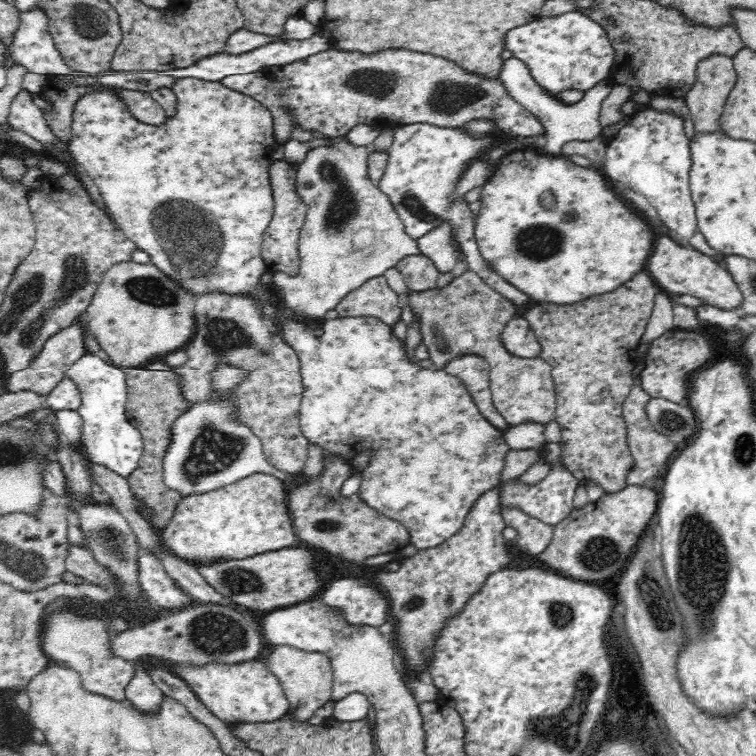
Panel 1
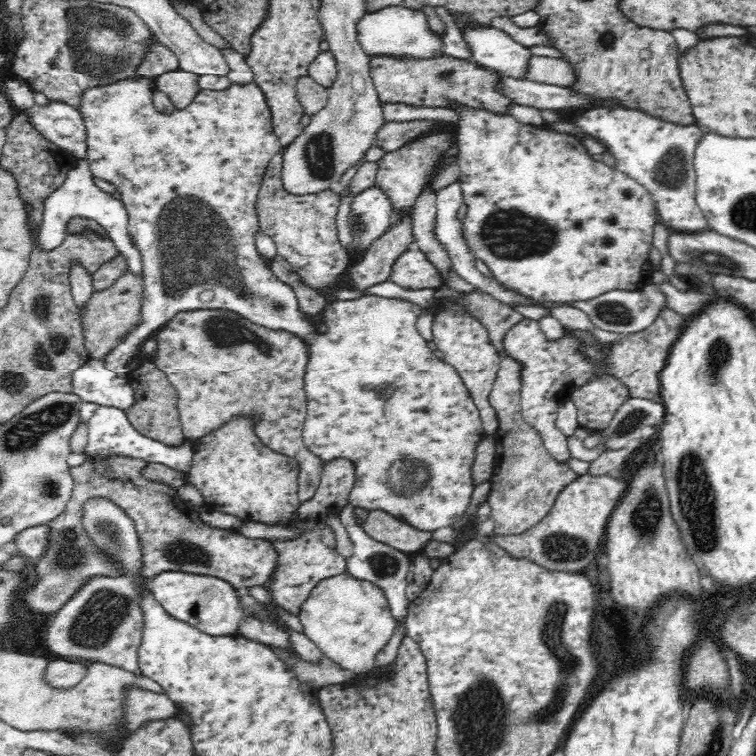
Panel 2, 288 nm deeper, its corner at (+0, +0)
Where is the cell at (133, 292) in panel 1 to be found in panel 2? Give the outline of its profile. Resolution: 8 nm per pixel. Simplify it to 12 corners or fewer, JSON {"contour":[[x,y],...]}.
{"contour":[[122,274],[80,308],[84,350],[106,358],[140,322],[142,276]]}

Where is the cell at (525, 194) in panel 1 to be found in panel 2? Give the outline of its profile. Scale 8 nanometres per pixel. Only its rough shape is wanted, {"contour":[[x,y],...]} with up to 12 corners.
{"contour":[[456,106],[470,254],[538,302],[642,290],[658,210],[584,140]]}

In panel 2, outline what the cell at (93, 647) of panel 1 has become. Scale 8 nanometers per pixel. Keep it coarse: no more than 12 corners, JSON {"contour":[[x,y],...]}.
{"contour":[[126,690],[124,730],[134,734],[146,722],[174,718],[166,694]]}

